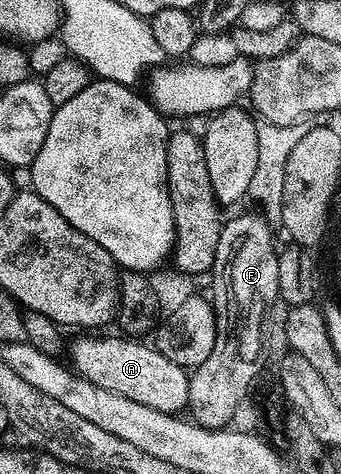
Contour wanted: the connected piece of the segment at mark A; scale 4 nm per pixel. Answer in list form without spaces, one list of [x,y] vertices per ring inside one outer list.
[[[125,336],[117,337],[78,338],[72,344],[70,342],[69,361],[78,375],[92,380],[92,384],[100,388],[108,388],[108,392],[120,392],[120,396],[128,396],[128,400],[136,400],[136,404],[148,404],[148,408],[169,414],[185,411],[190,374],[183,367],[172,364],[172,360],[168,360],[168,356],[161,354],[153,345]]]

